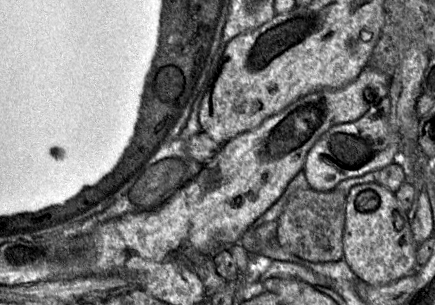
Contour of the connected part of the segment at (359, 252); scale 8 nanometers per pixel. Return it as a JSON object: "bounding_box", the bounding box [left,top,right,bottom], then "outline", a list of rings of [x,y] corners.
{"bounding_box":[342,180,418,286],"outline":[[[375,180],[355,185],[349,190],[345,208],[342,259],[359,280],[369,285],[382,286],[416,273],[418,247],[412,235],[407,212],[401,208],[393,192]]]}

